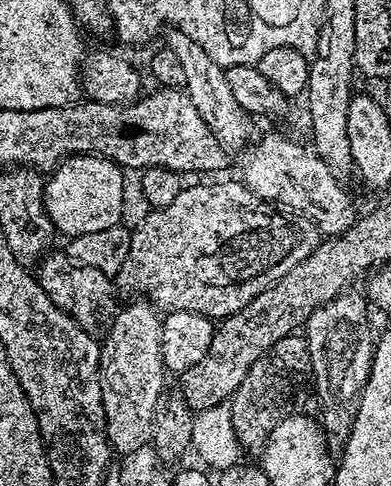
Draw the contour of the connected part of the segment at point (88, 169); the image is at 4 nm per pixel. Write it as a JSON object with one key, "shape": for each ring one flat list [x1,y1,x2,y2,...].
{"shape":[[74,154,66,158,45,182,45,207,54,231,69,238,83,232,103,232,121,221,123,212,122,167,97,154]]}

